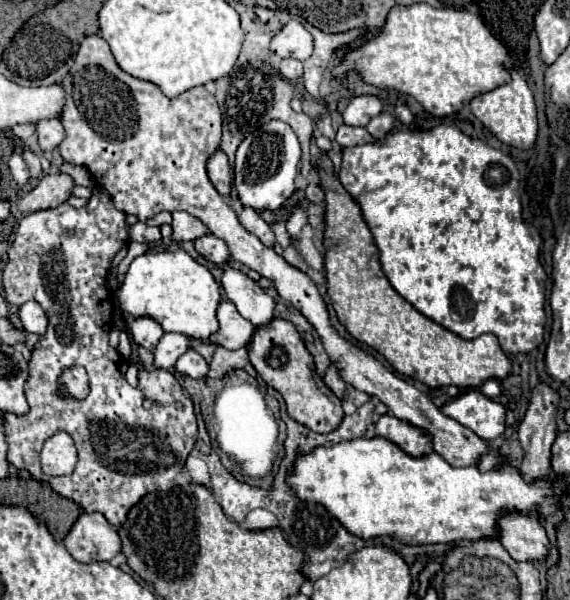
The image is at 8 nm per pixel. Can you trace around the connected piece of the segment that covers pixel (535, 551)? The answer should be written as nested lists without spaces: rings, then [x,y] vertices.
[[[508,514],[500,524],[500,542],[518,562],[544,562],[550,556],[550,540],[538,518]]]

